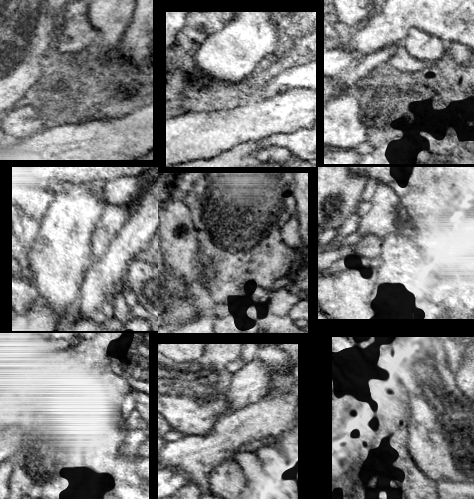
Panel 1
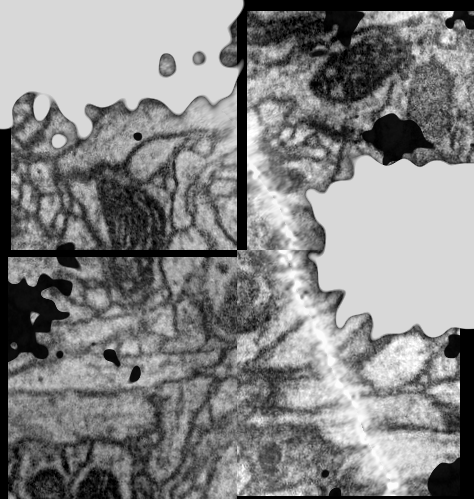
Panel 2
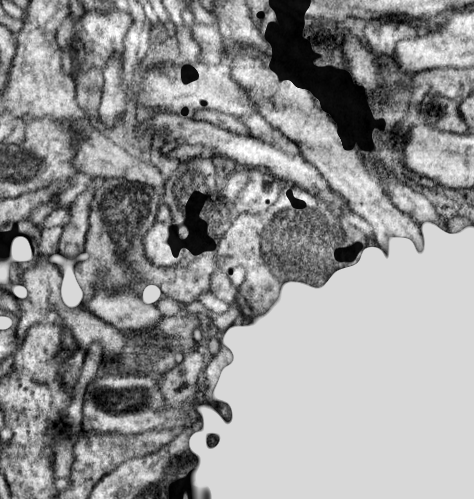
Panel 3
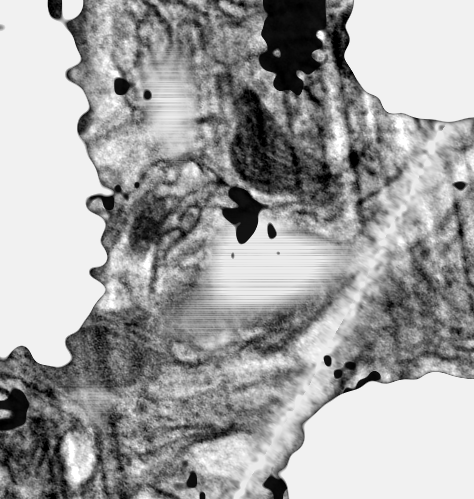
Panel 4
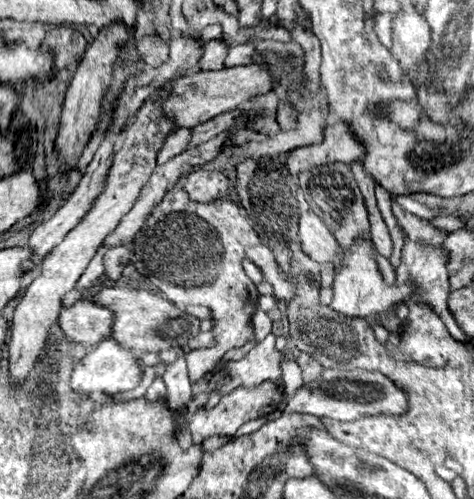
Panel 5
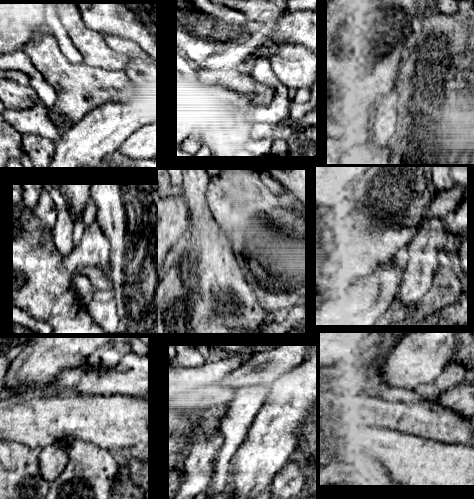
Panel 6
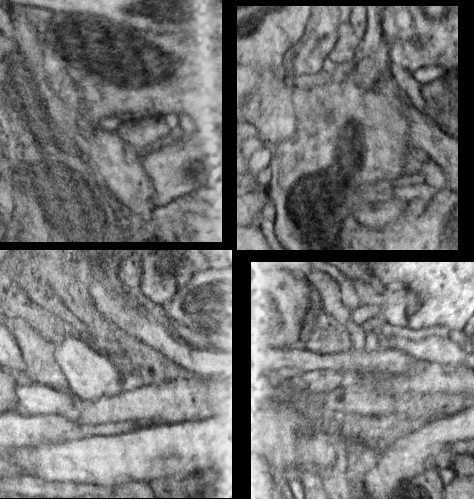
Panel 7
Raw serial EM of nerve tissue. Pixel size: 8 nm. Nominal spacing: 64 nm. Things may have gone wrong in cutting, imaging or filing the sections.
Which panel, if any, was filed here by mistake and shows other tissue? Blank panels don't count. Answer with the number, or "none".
none

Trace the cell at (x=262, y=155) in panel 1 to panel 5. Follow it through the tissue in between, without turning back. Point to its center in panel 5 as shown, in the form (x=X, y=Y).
(x=116, y=257)

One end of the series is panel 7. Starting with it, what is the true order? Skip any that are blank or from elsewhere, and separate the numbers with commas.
7, 4, 2, 6, 1, 3, 5

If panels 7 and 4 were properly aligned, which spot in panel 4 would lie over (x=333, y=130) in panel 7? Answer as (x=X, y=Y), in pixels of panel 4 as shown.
(x=215, y=98)

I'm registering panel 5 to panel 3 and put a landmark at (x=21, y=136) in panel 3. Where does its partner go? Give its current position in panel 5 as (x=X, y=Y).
(x=426, y=120)

